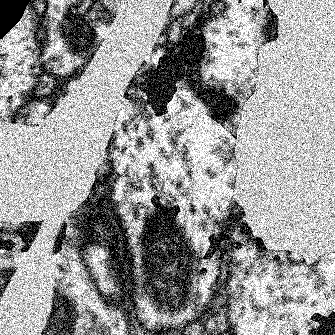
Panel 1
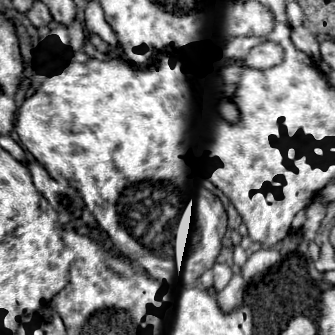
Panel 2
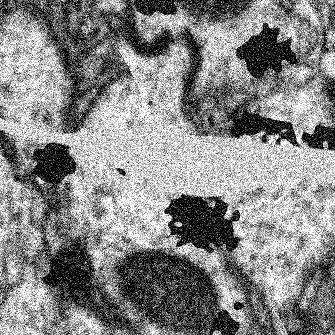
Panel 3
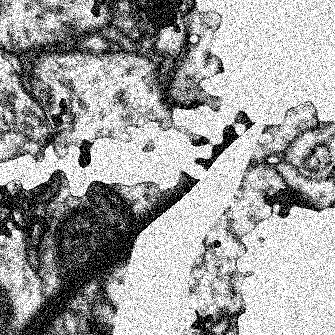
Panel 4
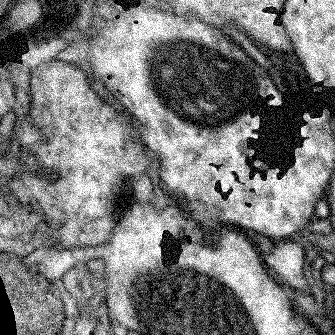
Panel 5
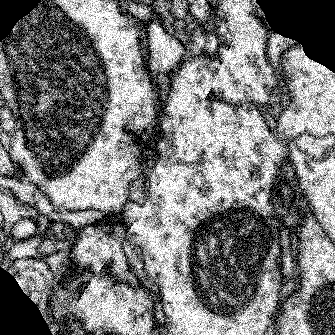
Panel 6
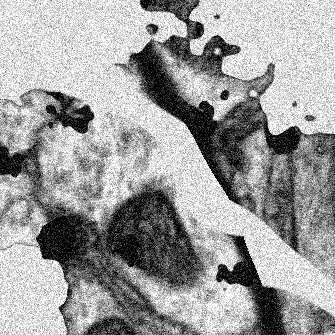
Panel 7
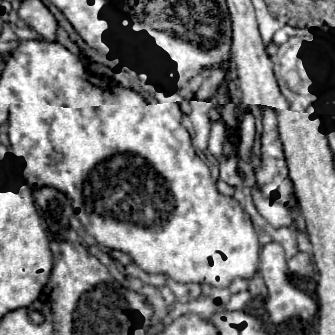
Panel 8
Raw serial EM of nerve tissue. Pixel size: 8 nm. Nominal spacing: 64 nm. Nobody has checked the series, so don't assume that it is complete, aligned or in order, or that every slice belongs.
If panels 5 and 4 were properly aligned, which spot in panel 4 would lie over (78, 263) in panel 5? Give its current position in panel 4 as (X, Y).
(303, 173)

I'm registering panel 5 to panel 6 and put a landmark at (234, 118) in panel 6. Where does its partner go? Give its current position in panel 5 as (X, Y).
(320, 166)

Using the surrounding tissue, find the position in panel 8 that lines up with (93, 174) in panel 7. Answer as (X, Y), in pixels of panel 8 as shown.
(58, 143)

